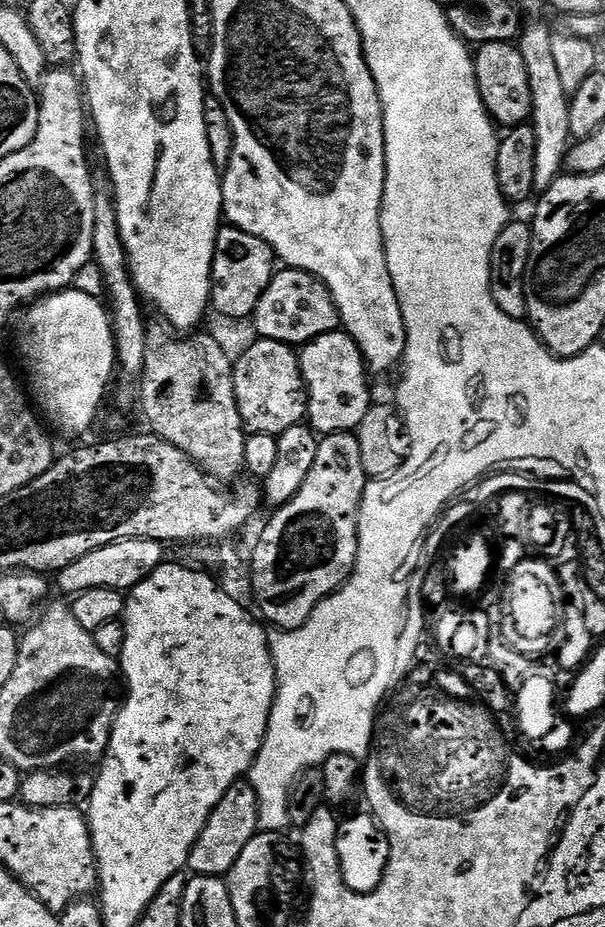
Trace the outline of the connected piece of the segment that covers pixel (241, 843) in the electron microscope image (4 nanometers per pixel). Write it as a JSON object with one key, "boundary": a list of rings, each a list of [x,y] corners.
{"boundary":[[[247,779],[239,780],[230,790],[226,790],[222,802],[214,806],[214,814],[206,822],[202,834],[198,834],[198,842],[188,855],[187,871],[197,876],[227,877],[228,871],[238,862],[242,849],[254,838],[260,828],[258,818],[258,798],[254,794],[254,786]]]}

